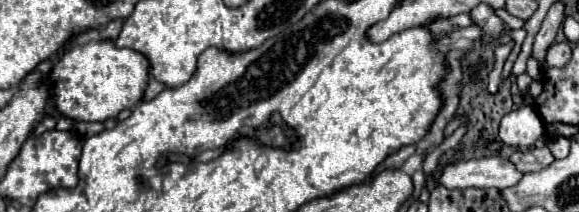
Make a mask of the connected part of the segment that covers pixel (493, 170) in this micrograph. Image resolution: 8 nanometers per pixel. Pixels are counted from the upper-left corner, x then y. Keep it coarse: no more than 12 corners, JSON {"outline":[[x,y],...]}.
{"outline":[[473,158],[447,166],[447,188],[511,188],[511,160]]}

